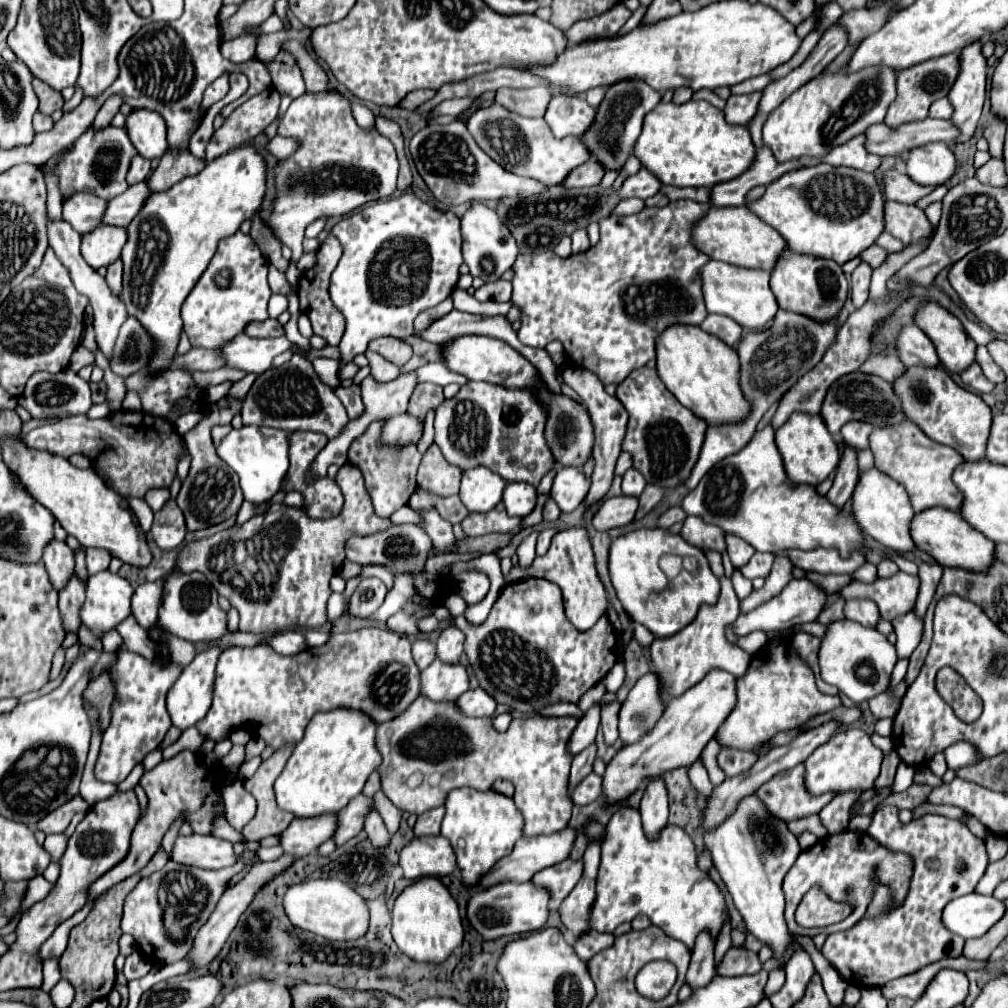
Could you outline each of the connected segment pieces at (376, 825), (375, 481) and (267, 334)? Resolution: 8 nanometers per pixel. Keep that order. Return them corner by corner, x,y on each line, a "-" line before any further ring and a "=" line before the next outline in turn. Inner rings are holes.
372,812
366,816
366,826
364,826
366,834
368,834
368,840
378,846
378,848
386,848
388,842
390,842
390,834
386,830
386,826
382,824
382,818
378,812
=
382,420
372,422
366,432
356,438
350,444
348,450
348,462
352,466
358,466
362,476
364,476
364,486
370,492
372,498
372,506
376,510
378,516
390,516
392,512
396,512
398,508
408,504
408,498
412,496
412,492
416,490
417,469
422,459
422,455
418,452
417,447
413,444
404,446
402,450
392,450
380,444
380,430
382,430
=
268,318
262,322
252,322
250,326
246,326
244,332
252,338
276,338
276,336
284,336
284,326
278,320

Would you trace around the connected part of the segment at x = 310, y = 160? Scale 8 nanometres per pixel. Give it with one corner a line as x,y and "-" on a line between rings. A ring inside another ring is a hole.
318,92
318,94
302,94
288,110
278,118
278,134
286,138
298,140
298,150
282,160
274,168
274,184
276,184
276,196
272,202
272,214
266,220
266,226
270,232
280,240
280,244
288,246
292,250
292,260
298,264
302,256
302,240
304,230
308,224
312,224
318,218
330,218
330,216
344,216
366,202
388,198
396,190
396,176
398,176
398,158
392,142
384,138
376,128
366,130
360,128
352,116
350,102
338,94
338,92

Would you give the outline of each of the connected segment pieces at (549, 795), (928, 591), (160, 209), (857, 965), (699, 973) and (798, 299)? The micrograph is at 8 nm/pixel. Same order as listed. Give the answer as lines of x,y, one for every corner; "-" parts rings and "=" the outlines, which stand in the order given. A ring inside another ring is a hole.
420,694
408,708
406,712
398,714
398,718
392,718
390,722
382,722
382,726
378,726
378,750
382,754
382,764
378,768
380,778
382,778
382,792
392,800
394,806
398,806
400,810
406,810
410,814
422,814
426,810
432,810
436,806
442,806
448,792
454,788
462,788
462,786
470,786
474,790
488,790
492,786
492,782
496,778
502,780
510,780
514,784
514,802
520,808
522,816
524,816
524,836
538,836
538,834
554,834
558,830
564,830
568,826
568,820
572,816
572,800
568,800
568,776
570,776
570,762
572,762
572,754
568,752
568,742
570,736
574,732
578,724
578,718
574,716
562,716
562,718
544,718
544,716
532,716
532,718
514,718
508,726
506,732
498,732
492,726
490,718
466,718
464,714
458,714
458,706
454,706
452,702
430,702
430,698
426,698
424,694
-
412,776
418,776
420,782
412,784
=
922,562
920,566
918,566
918,576
920,576
920,594
918,594
918,600
916,600
916,614
920,616
920,618
924,618
924,614
926,614
926,608
928,608
928,604
930,604
930,600
932,600
932,596
934,596
934,590
936,590
936,586
938,586
938,582
940,582
940,578
942,578
942,564
938,564
938,562
=
242,146
234,148
220,158
208,162
204,170
192,178
184,178
182,182
174,184
166,192
150,194
150,198
144,202
142,210
136,214
134,222
130,222
128,240
122,248
122,262
124,262
124,282
122,282
122,302
128,310
128,316
134,316
138,322
142,322
144,330
148,330
150,338
154,338
154,354
150,354
150,362
146,362
144,374
156,376
172,366
172,360
176,356
176,346
182,332
182,318
180,318
180,306
190,294
190,290
196,286
204,270
208,268
218,242
224,236
234,234
240,224
260,208
262,198
266,190
266,164
264,158
252,148
=
878,806
868,826
868,834
889,850
912,854
914,876
910,892
900,908
886,914
884,908
890,902
890,890
882,884
874,884
866,918
846,932
828,936
820,952
848,984
858,988
880,988
886,982
918,972
936,960
958,958
962,954
964,938
950,934
950,930
942,926
942,910
950,900
974,892
990,860
984,840
976,838
962,822
944,816
928,814
916,822
900,824
896,806
=
700,934
692,952
690,968
686,974
686,984
692,990
698,990
702,986
708,986
714,978
714,942
710,934
=
786,250
778,256
770,278
770,288
780,308
806,314
818,322
826,322
840,314
848,296
848,280
834,260
814,258
810,254
794,254
792,250

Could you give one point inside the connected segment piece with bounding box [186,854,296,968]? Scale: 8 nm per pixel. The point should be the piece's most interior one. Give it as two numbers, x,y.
211,938

